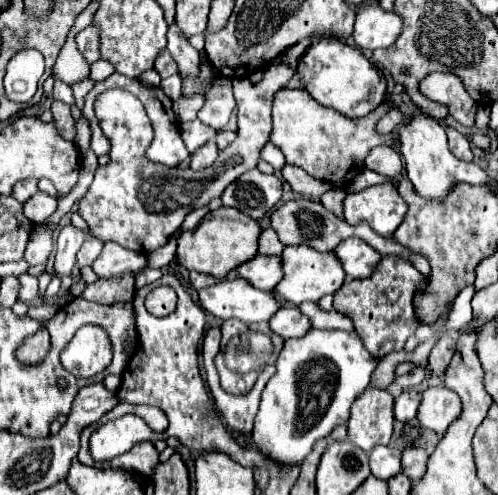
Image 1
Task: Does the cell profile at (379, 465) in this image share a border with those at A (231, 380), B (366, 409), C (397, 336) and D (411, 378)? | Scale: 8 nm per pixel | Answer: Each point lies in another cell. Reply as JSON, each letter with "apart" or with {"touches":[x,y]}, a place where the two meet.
{"A":"apart","B":{"touches":[376,446]},"C":"apart","D":"apart"}

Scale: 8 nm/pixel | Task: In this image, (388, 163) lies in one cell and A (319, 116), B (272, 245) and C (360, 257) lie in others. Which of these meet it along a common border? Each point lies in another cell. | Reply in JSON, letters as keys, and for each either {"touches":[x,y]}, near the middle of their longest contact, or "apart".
{"A":{"touches":[374,147]},"B":"apart","C":"apart"}

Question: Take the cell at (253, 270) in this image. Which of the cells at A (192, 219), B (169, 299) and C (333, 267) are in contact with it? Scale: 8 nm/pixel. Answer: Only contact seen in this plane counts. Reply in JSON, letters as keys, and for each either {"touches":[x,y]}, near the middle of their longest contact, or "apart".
{"A":"apart","B":"apart","C":{"touches":[282,272]}}

